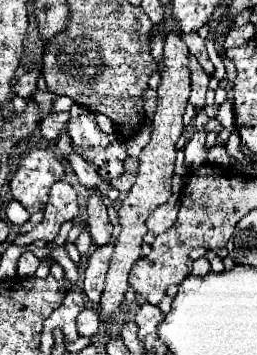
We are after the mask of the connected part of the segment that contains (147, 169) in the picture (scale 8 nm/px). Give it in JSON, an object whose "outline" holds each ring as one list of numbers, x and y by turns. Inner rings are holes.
{"outline":[[170,31,166,35,164,43,164,57,162,57,166,71,160,75,160,85,158,85,158,107,156,115,152,119,152,137,150,143,142,149,140,153,140,167,138,167,138,179,130,193,126,195,122,207,118,209,118,221,120,221,120,235,114,245,114,257,110,261,108,273,106,273,106,287,100,299,100,317,102,319,112,319,122,311,122,301,124,293,128,289,128,273,130,267,134,265,136,259,142,257,142,239,148,233,146,229,146,219,148,215,162,203,168,201,172,195,172,173,174,173,174,161,176,161,176,141,184,131,182,115,190,97,190,71,188,71,188,49,180,35]]}

